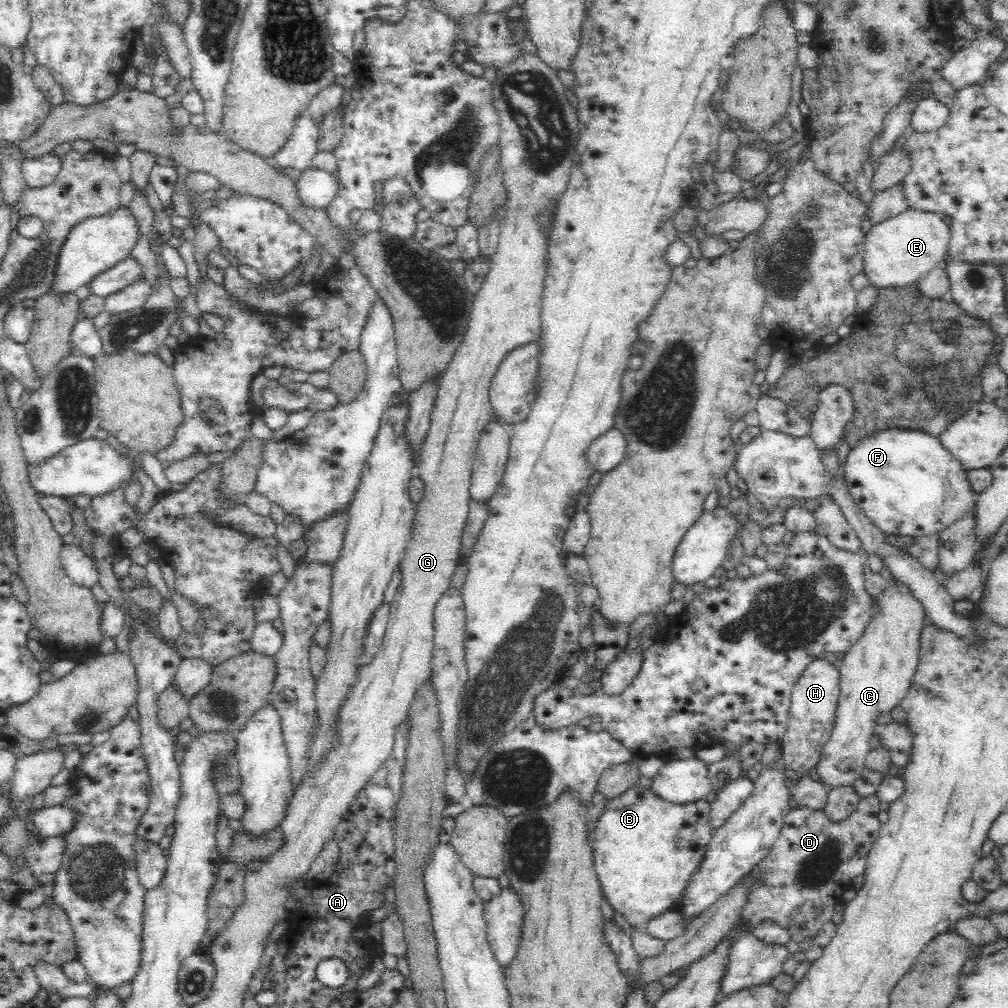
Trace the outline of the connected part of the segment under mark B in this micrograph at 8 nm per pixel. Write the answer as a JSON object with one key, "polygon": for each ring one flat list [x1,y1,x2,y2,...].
{"polygon":[[632,787,626,790,626,792,623,792,622,794,619,794,618,796,615,796,609,800,603,813,598,817,596,823,594,824,592,828,593,832,590,834,591,845,593,846,593,865,596,869,597,880,601,884,601,892,603,893,603,896,606,898,609,905,613,907,614,912,616,912,616,915,620,918,620,920,622,920,624,924,632,926,634,929,646,931,644,924,646,924,648,920,652,920,654,916,658,916,658,914,662,914,662,912,666,912,673,906,677,905,678,900,682,898,684,888,686,888,686,884,688,884,690,876,696,872,698,864,700,864,704,858,704,852,706,852,707,844,711,842,712,828,710,828,709,823,710,813,710,798,704,798,694,802,686,802,686,804,668,802,667,800,660,798,651,789,651,787]]}

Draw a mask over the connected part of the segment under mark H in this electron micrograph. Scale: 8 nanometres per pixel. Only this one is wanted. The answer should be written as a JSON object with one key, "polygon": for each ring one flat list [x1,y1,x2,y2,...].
{"polygon":[[824,656,809,662,800,678,796,680,790,700,786,730,779,741,781,758,784,760,785,769,808,775,818,764,824,745,829,741,835,727,839,703,838,665,830,664]]}

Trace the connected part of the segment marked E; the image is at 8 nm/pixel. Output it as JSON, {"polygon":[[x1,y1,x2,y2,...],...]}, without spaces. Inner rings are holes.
{"polygon":[[908,208,904,213,873,224,866,235,863,274,878,290,886,286,910,285,929,270,944,264,951,230,943,216]]}

